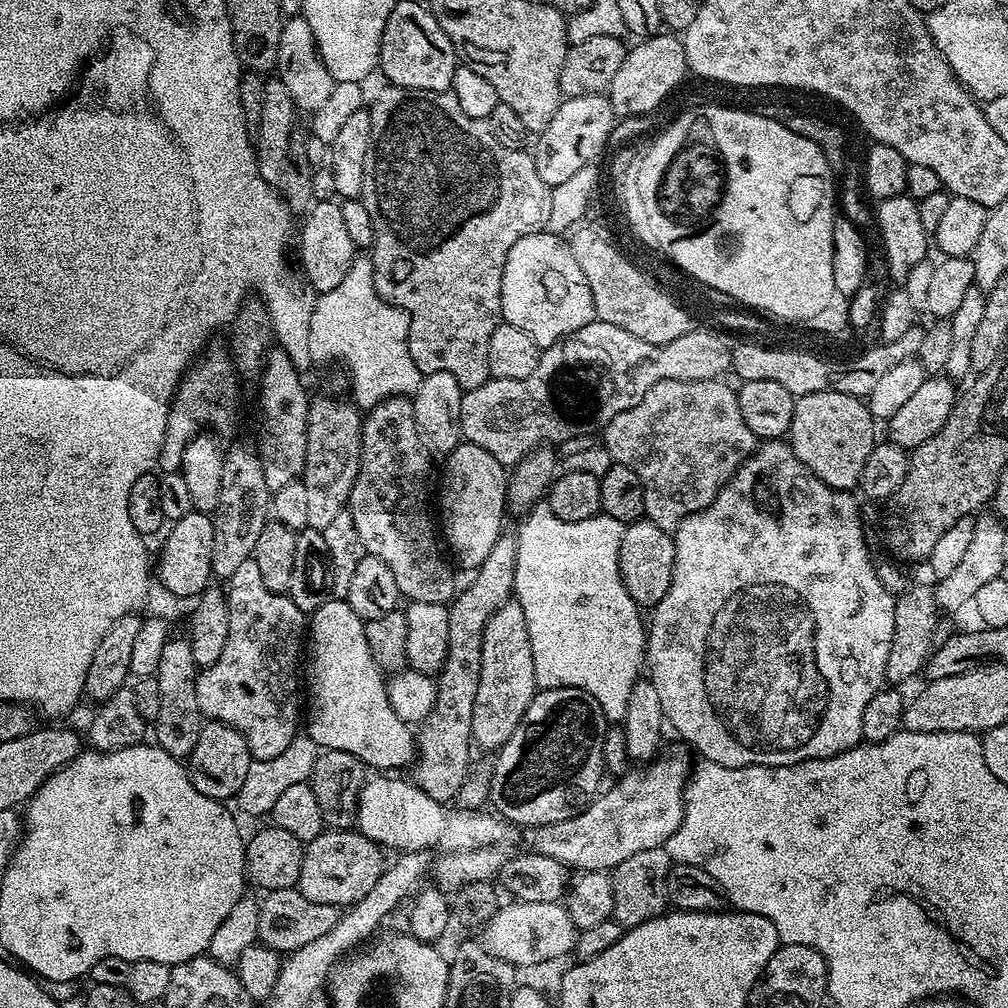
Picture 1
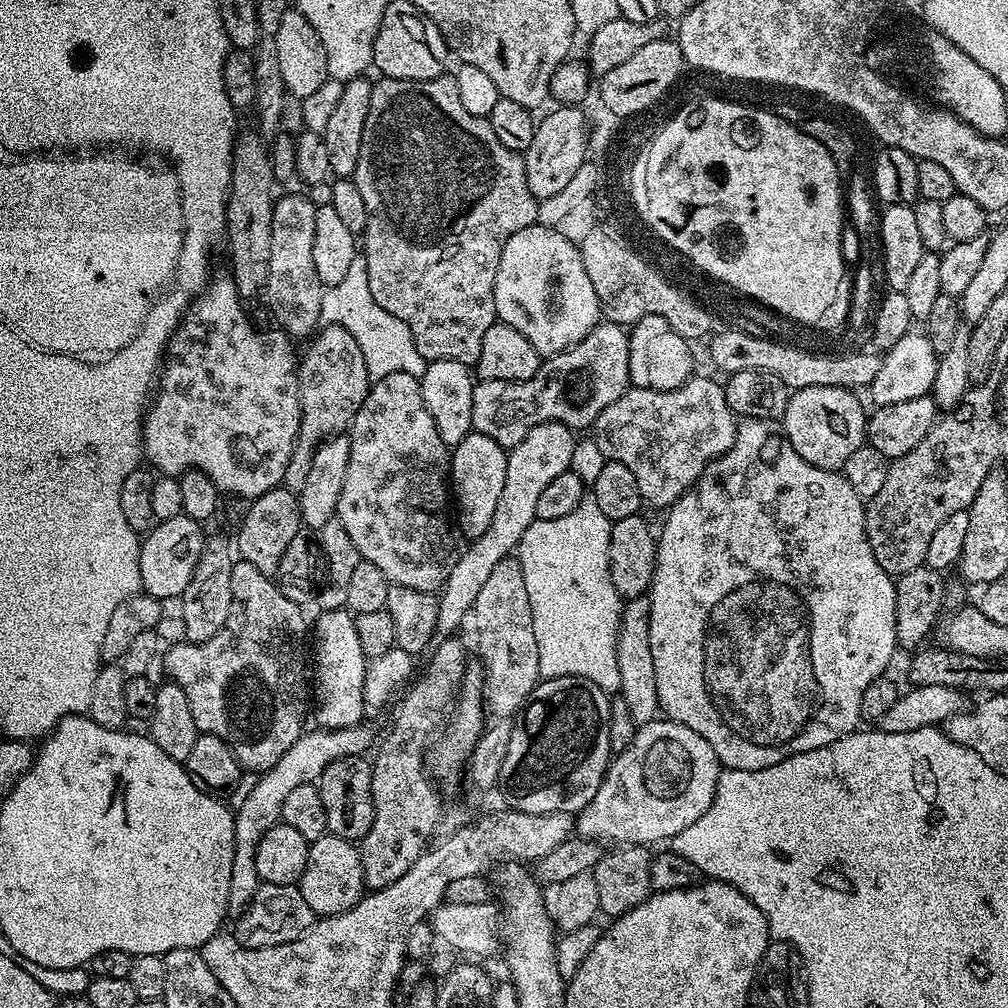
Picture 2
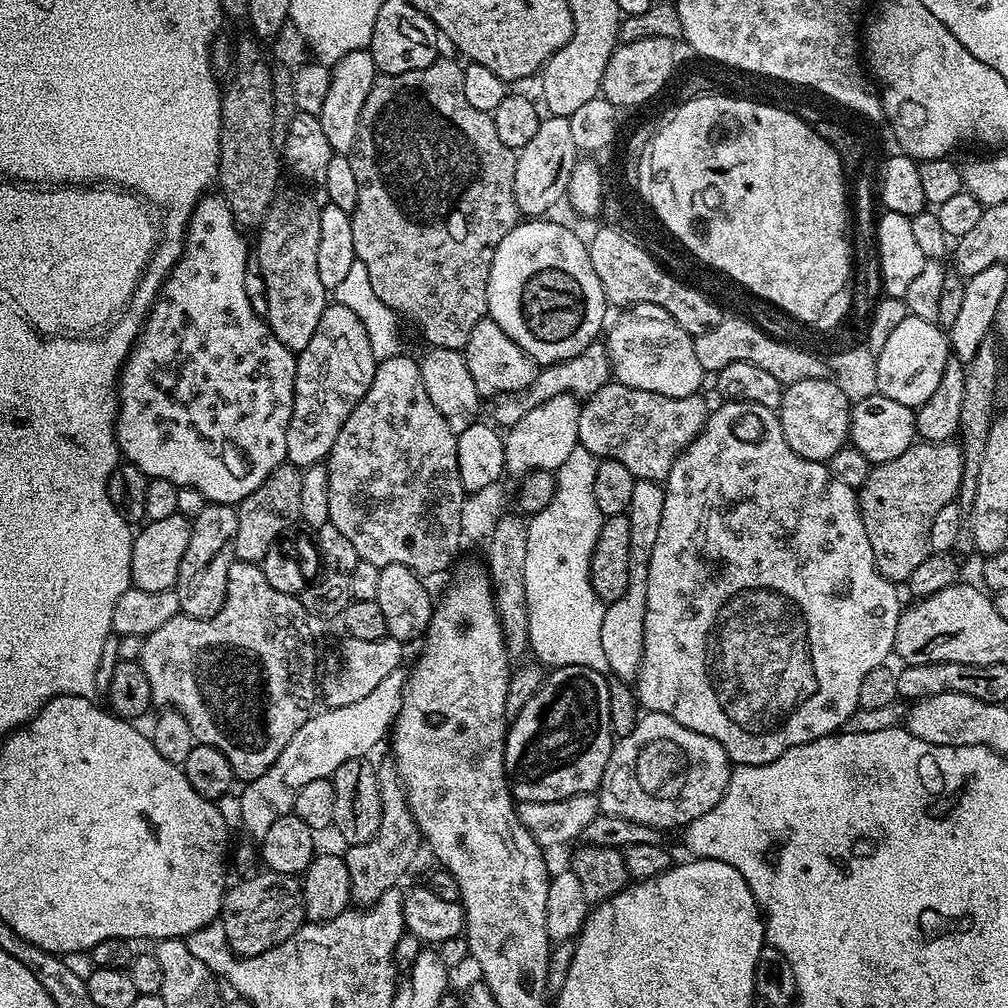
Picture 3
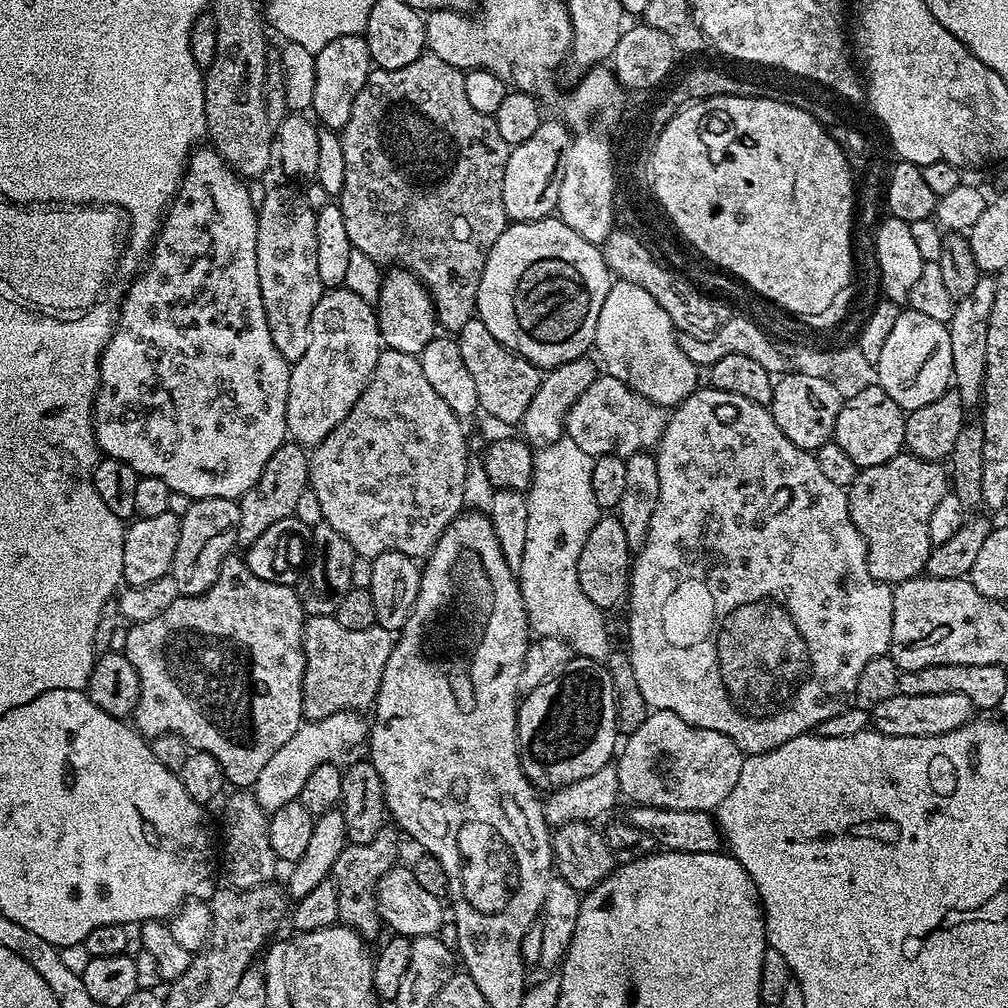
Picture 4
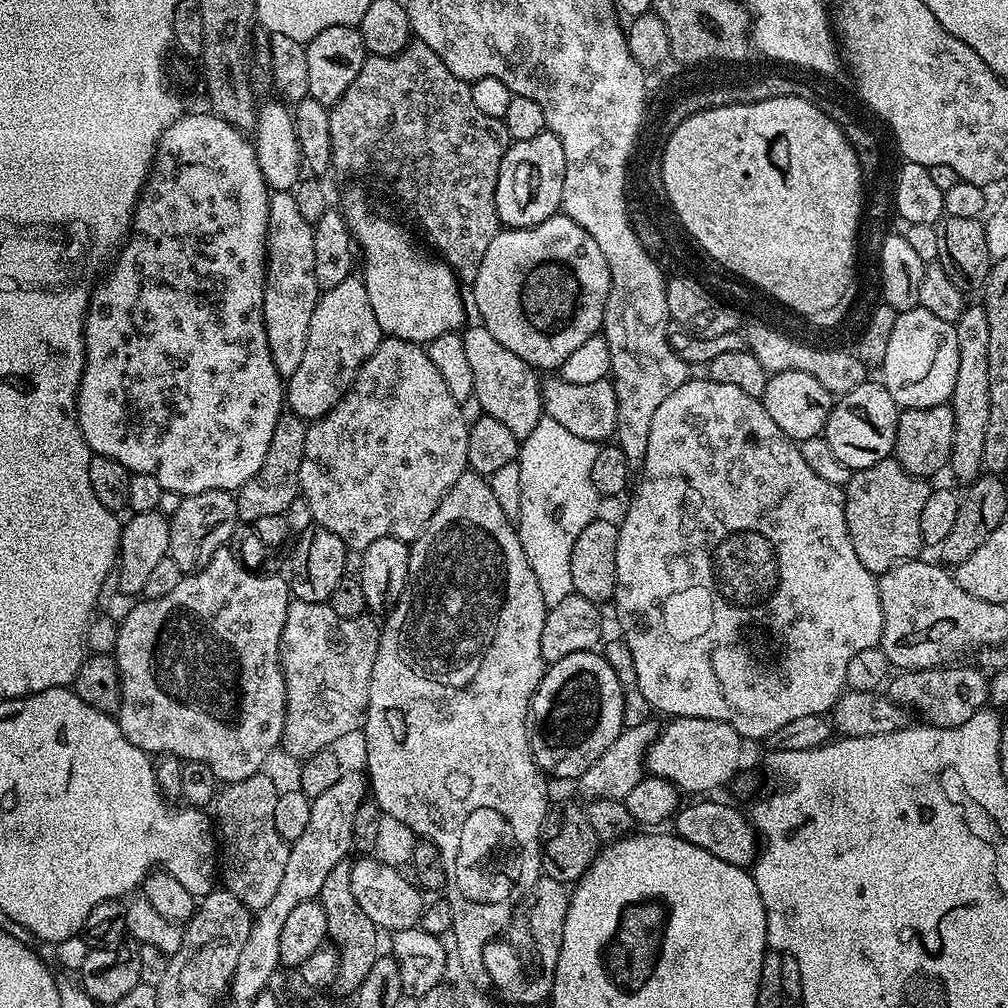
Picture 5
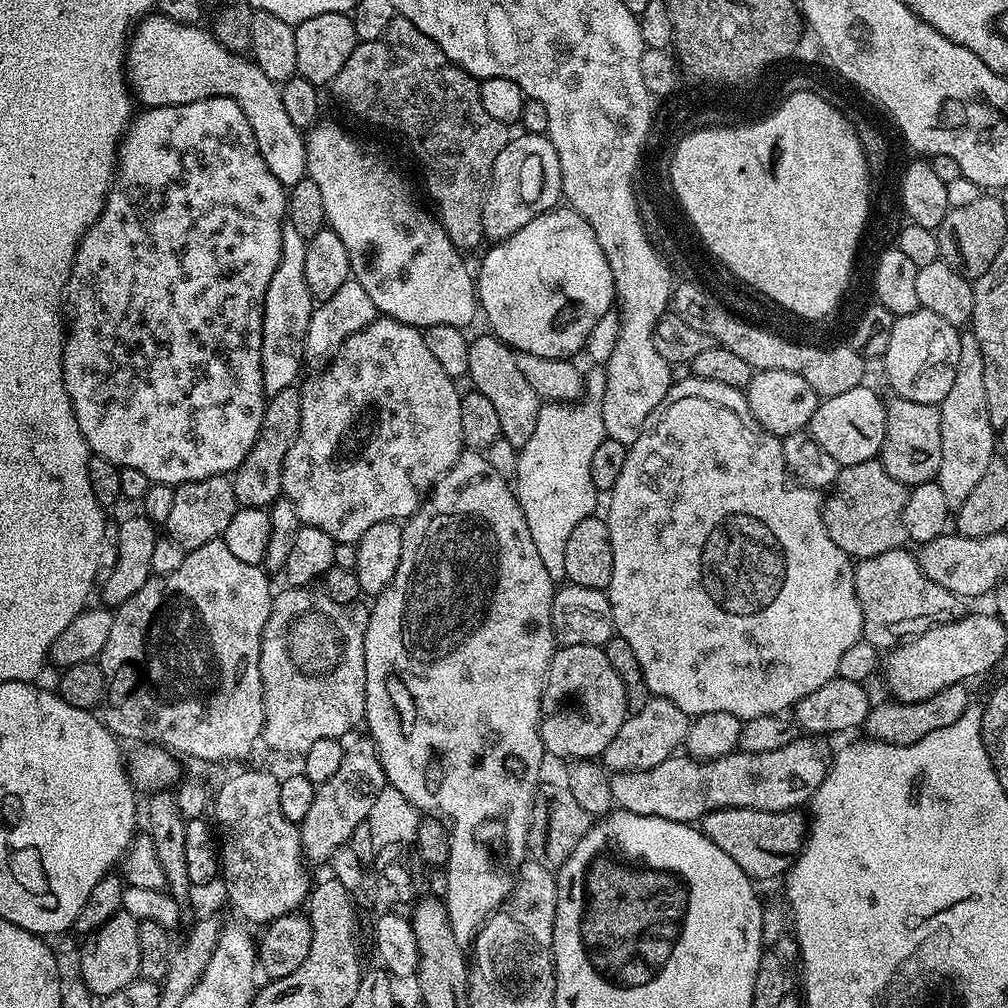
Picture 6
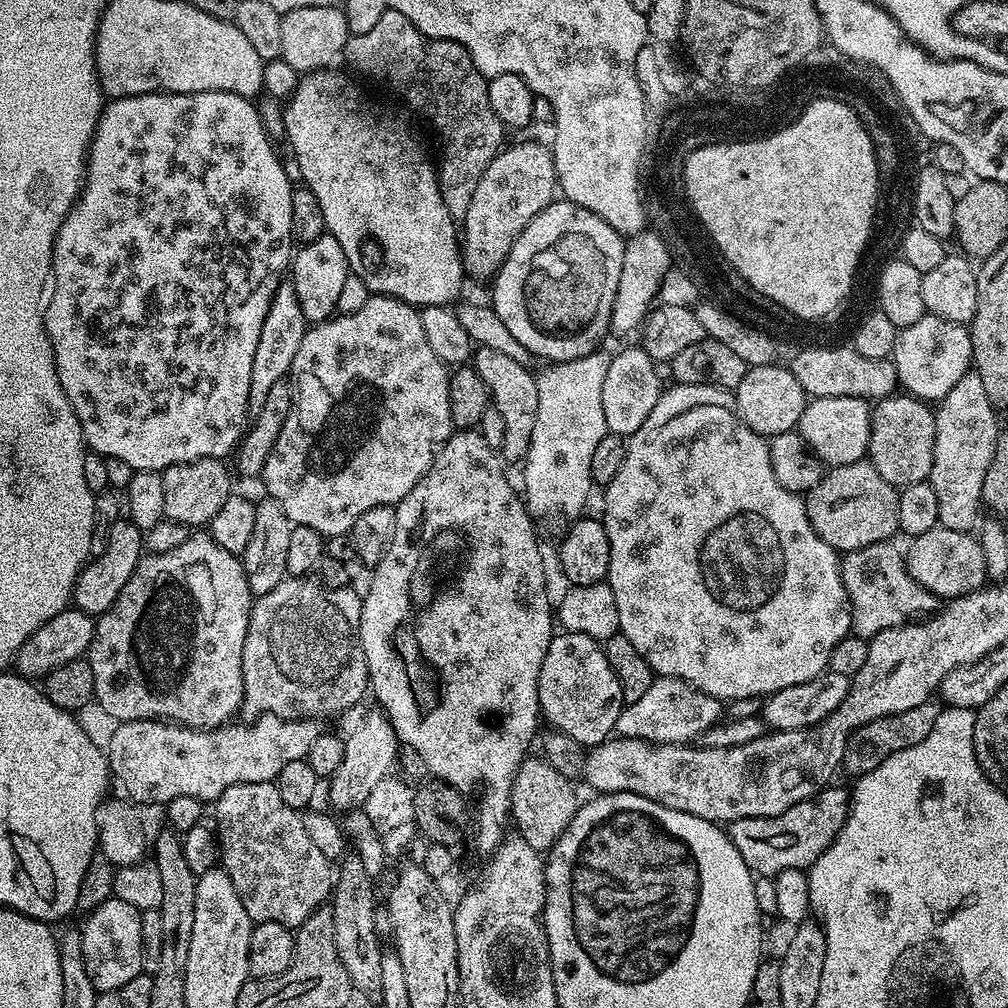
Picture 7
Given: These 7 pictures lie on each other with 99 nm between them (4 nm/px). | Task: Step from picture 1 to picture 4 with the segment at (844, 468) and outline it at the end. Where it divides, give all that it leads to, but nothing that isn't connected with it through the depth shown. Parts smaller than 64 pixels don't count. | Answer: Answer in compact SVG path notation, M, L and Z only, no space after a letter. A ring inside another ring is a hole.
M797 370L781 375L772 385L770 411L778 430L794 442L794 446L815 450L833 439L842 403L841 389L822 377Z

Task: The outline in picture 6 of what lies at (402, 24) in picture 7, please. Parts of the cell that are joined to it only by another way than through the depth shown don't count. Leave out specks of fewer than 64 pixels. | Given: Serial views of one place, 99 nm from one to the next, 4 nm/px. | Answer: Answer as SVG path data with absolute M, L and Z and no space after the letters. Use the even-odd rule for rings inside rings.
M398 14L390 26L386 26L386 34L382 34L382 38L357 43L350 58L346 58L346 66L342 66L342 70L338 70L333 78L330 91L346 111L353 112L358 119L376 128L397 132L412 147L424 171L424 188L429 198L436 203L435 215L446 234L450 234L450 242L454 242L454 246L461 250L478 247L480 240L485 239L482 210L484 199L488 196L494 162L510 139L509 125L498 122L498 118L493 118L482 106L480 81L446 58L438 42L422 34L414 22Z

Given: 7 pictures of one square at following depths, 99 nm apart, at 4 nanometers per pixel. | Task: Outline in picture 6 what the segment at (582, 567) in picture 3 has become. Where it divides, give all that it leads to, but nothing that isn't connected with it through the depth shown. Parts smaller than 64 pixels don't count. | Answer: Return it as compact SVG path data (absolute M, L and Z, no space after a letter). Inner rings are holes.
M603 375L587 377L586 396L592 400L541 407L534 435L524 448L519 449L516 458L516 501L522 506L522 514L526 518L526 526L530 526L530 538L534 538L534 546L538 546L542 566L546 566L546 574L550 574L554 582L565 579L566 541L574 526L597 511L598 493L594 482L588 479L588 457L606 438L600 413L604 381Z

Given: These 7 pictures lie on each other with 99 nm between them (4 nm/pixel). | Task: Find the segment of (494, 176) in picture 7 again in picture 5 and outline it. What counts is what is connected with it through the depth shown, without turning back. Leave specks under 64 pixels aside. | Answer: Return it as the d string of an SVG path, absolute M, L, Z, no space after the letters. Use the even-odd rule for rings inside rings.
M540 132L537 137L525 141L509 143L506 154L502 158L502 166L498 170L498 186L496 187L496 213L505 229L533 228L535 224L546 222L561 211L562 182L566 174L566 154L562 154L562 142L553 132Z

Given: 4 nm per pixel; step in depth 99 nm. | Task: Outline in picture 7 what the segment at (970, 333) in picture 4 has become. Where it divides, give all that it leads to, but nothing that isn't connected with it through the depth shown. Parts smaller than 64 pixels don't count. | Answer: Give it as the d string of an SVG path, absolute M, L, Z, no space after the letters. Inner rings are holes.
M974 370L962 374L954 390L950 390L935 409L934 462L927 481L934 486L934 495L938 498L941 528L972 532L977 527L976 515L982 512L982 478L986 478L990 458L996 456L996 440L1001 433L1001 429L996 428L996 412L990 398L986 398L982 378L978 378Z

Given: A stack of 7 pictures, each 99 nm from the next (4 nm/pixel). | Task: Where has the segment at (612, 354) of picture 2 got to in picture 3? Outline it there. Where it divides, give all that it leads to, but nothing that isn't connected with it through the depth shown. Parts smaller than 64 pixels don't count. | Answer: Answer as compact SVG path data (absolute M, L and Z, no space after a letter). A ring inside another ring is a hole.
M600 342L591 344L586 346L586 350L582 350L582 354L574 358L541 367L536 373L534 382L526 390L495 397L493 404L496 405L492 408L493 414L496 415L495 423L504 424L503 426L516 424L527 411L534 409L536 404L544 403L555 395L570 394L577 398L587 398L594 395L604 384L609 383L609 380L610 365L607 347Z

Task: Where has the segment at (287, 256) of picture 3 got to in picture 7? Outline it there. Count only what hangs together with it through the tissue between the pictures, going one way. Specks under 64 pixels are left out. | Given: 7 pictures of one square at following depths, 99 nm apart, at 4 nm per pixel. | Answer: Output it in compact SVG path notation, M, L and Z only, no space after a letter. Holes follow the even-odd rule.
M281 282L278 290L274 290L270 310L266 310L266 322L262 322L258 350L254 350L254 367L250 369L249 415L256 415L262 410L267 391L274 386L274 382L285 379L291 373L294 354L298 354L298 346L302 346L302 338L309 327L309 321L302 314L302 306L298 306L298 294L294 294L294 286L291 282Z

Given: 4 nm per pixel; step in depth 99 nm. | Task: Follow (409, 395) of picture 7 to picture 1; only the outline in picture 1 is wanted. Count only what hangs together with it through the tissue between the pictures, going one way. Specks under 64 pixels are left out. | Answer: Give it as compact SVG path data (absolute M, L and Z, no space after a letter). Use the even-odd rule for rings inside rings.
M391 396L378 406L367 409L363 422L362 458L358 466L358 478L354 478L354 486L350 490L346 509L354 518L358 538L362 538L362 546L367 555L382 558L382 562L390 566L390 570L394 573L394 582L398 582L398 590L405 601L434 602L447 606L452 603L458 591L458 583L456 584L456 576L452 573L453 565L438 535L433 505L432 508L428 505L428 487L431 484L433 487L434 484L434 472L432 476L434 456L422 442L411 399L406 396Z

